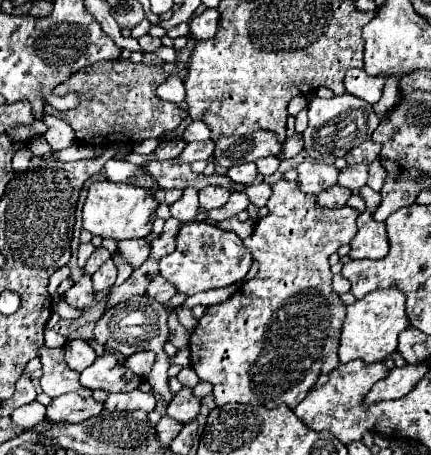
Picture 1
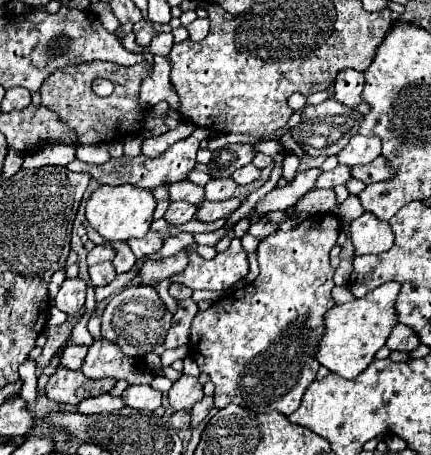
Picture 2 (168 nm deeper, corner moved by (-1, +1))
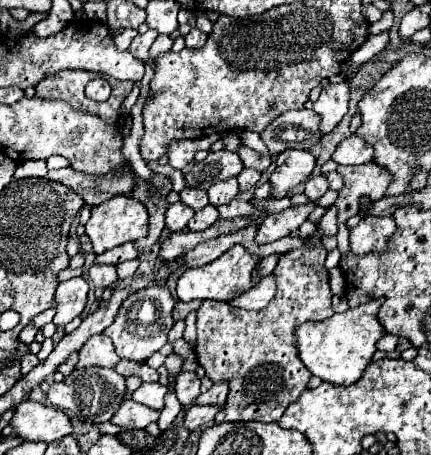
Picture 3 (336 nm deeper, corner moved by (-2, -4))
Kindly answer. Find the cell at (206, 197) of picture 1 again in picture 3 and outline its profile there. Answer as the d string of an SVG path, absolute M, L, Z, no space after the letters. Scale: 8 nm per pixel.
M228 179L228 181L214 183L214 185L208 189L208 197L210 197L210 203L212 203L214 207L230 203L236 195L238 195L238 181L236 181L236 179Z

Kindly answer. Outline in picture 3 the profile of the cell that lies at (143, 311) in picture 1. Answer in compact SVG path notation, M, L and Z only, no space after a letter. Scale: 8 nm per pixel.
M154 285L144 287L136 293L132 293L128 299L124 299L112 327L104 329L104 335L112 339L116 353L122 359L132 359L132 361L142 363L166 343L168 331L174 325L172 307L174 307L174 299L168 289L156 289Z

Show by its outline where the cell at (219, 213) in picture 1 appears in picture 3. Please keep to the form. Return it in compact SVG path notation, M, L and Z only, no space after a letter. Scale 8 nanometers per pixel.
M206 205L204 209L200 209L200 211L196 211L196 215L190 219L190 223L188 223L188 229L190 231L204 231L204 229L208 229L212 223L216 223L216 219L220 217L220 213L216 211L216 207L214 205Z

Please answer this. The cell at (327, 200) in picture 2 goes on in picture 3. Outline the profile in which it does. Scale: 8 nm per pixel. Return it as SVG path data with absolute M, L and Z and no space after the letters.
M314 201L306 203L306 205L300 205L300 207L290 207L286 211L280 211L280 213L274 213L274 215L268 215L260 221L260 227L258 227L258 233L256 233L256 243L262 245L262 243L272 243L272 241L278 241L286 235L290 235L294 229L298 229L306 219L308 215L316 209L318 205Z

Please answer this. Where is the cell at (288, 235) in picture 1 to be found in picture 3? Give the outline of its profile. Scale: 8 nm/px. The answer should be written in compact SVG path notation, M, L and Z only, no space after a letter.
M322 243L304 245L280 253L274 269L276 295L266 309L246 311L220 301L202 301L196 319L196 359L204 367L206 377L212 383L226 381L230 391L224 403L224 411L216 415L216 423L222 421L280 421L290 403L294 403L304 389L312 373L300 363L296 353L296 327L306 321L320 321L332 317L332 291L328 283L328 271L324 267L328 251Z

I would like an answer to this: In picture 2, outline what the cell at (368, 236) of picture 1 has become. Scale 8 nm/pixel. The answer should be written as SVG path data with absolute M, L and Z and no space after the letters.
M365 212L361 218L351 222L351 240L355 246L355 254L379 254L387 252L393 242L393 230L389 222L375 218L371 212Z

